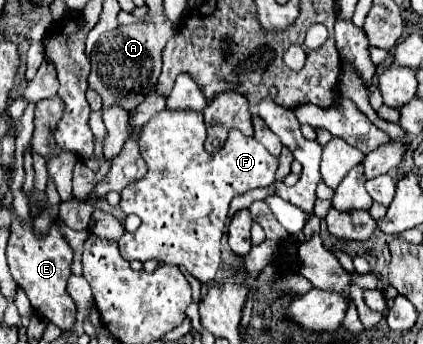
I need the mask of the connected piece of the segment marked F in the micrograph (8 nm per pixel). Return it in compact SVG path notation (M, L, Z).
M162 109L158 111L142 131L138 133L138 149L142 159L146 161L146 175L120 191L120 209L126 214L136 214L142 223L134 233L124 233L118 239L120 255L126 261L148 261L156 259L158 263L178 265L186 269L192 277L202 283L210 283L216 277L220 267L220 239L228 215L228 205L236 195L242 195L256 187L268 187L274 181L276 159L254 139L242 135L238 129L230 129L228 139L216 153L208 153L204 149L207 137L204 117L194 109Z

